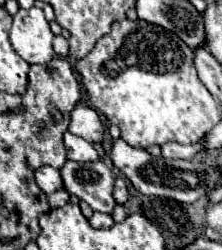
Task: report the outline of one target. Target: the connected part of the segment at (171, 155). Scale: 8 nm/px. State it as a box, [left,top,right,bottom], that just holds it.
[162,143,204,159]

